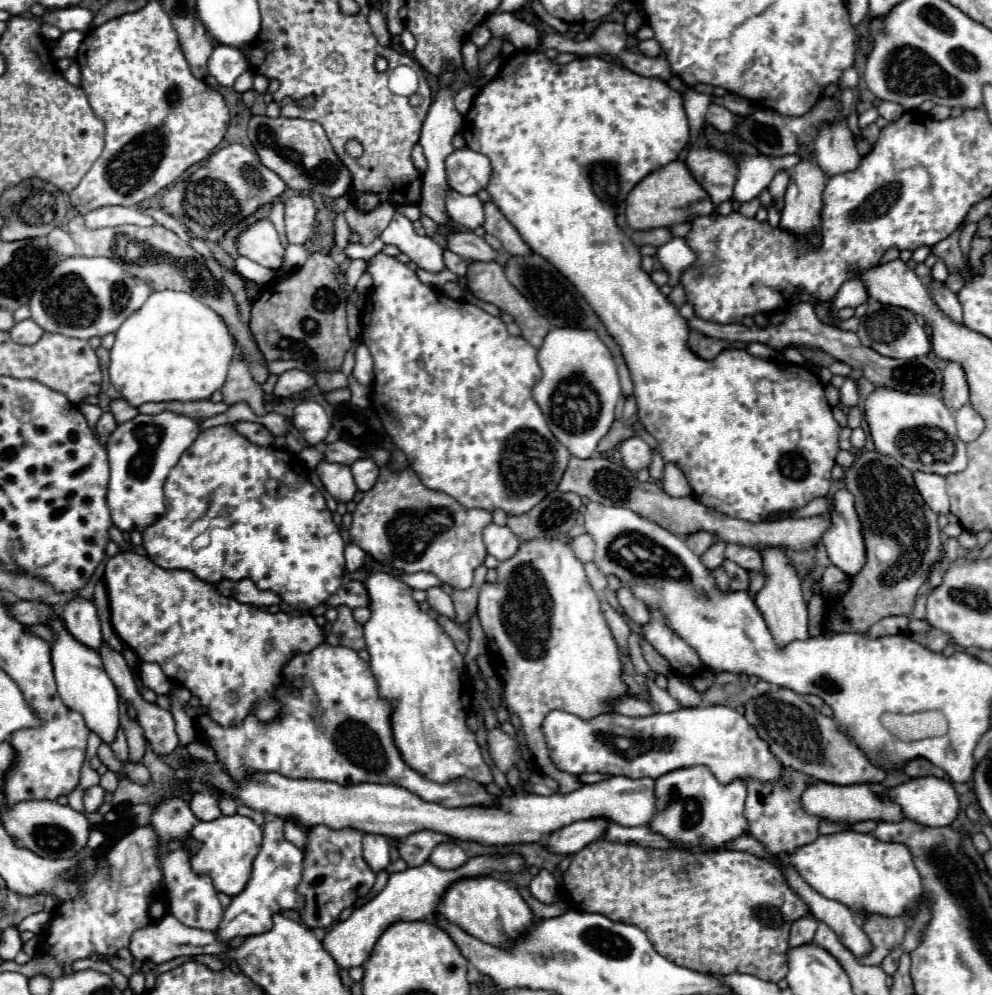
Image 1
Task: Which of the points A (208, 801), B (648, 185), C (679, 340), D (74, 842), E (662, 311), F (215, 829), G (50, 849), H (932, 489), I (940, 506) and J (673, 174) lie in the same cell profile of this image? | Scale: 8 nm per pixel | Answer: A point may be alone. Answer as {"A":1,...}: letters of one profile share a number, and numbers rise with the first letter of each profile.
{"A":1,"B":2,"C":3,"D":4,"E":3,"F":5,"G":4,"H":6,"I":6,"J":2}

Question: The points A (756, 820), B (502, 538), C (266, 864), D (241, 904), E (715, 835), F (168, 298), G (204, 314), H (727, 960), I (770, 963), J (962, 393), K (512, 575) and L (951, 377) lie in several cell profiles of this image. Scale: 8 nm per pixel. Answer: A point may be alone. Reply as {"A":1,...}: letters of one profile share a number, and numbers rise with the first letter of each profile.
{"A":1,"B":2,"C":3,"D":3,"E":4,"F":5,"G":5,"H":6,"I":6,"J":7,"K":8,"L":7}

